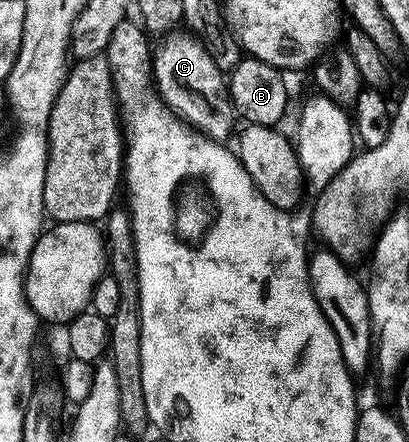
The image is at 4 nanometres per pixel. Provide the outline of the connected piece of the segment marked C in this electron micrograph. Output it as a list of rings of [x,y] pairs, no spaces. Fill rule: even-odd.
[[[186,31],[170,33],[161,43],[152,57],[152,79],[158,87],[157,94],[185,124],[212,141],[226,142],[234,129],[236,112],[229,98],[223,70],[217,67],[199,41]]]

